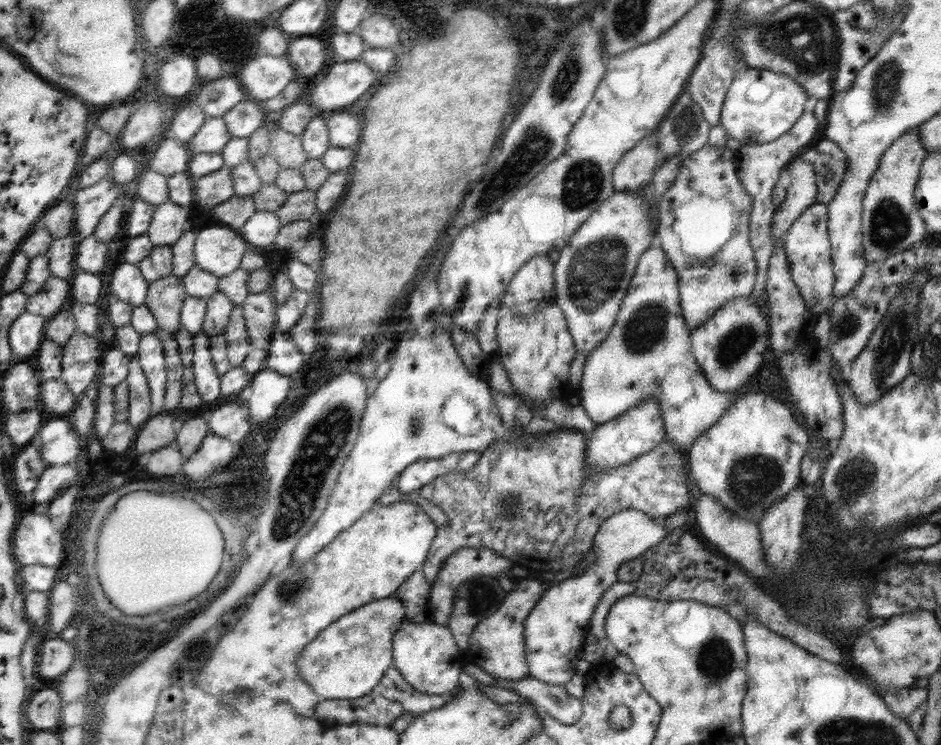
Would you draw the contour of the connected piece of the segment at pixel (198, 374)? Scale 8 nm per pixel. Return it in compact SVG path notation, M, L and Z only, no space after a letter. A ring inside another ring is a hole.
M200 332L193 335L194 381L203 402L214 402L221 396L221 382L211 357L211 337Z

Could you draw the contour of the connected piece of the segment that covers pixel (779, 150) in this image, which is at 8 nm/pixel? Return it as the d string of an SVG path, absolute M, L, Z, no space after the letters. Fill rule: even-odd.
M810 97L810 100L806 102L806 110L793 124L794 126L786 134L782 134L782 137L779 137L776 141L742 145L737 150L738 154L736 157L739 162L737 175L745 191L752 197L752 214L750 214L748 238L755 254L755 261L757 262L757 275L750 300L765 292L767 268L769 267L769 260L774 249L774 244L771 240L771 218L774 212L776 212L772 201L773 188L778 184L777 181L782 167L788 166L796 156L799 156L806 150L808 143L813 138L816 138L818 124L820 123L814 115L816 104L817 100Z

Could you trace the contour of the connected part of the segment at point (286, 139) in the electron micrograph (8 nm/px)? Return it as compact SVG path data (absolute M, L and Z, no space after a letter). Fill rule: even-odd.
M273 127L270 132L268 155L272 156L282 168L300 169L309 160L301 144L299 135Z

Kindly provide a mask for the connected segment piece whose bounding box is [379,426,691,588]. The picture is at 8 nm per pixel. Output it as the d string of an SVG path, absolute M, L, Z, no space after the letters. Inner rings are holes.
M556 426L531 442L519 440L513 444L489 446L469 471L450 471L436 477L421 489L414 490L412 495L398 490L400 472L394 476L394 480L380 496L380 503L388 505L406 498L422 507L432 523L437 526L437 535L434 535L430 552L420 568L425 574L428 588L432 588L438 572L442 570L450 554L460 548L492 550L498 556L510 560L513 565L525 567L530 572L538 572L541 575L546 572L574 571L580 565L580 561L584 561L588 552L592 551L596 532L611 514L623 510L642 511L662 523L675 512L691 508L690 484L686 481L687 470L683 469L678 447L668 442L660 443L624 466L607 468L599 470L597 474L591 474L589 464L585 460L585 446L590 434L580 430L577 430L580 433L570 431L569 434L563 431L564 429ZM505 500L517 502L513 515L503 511Z

